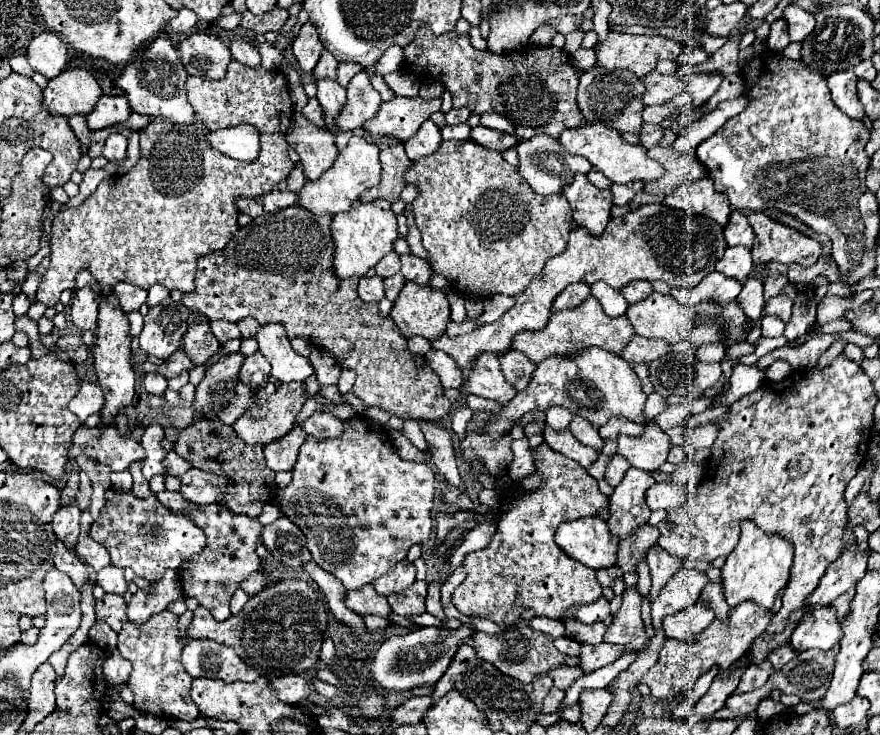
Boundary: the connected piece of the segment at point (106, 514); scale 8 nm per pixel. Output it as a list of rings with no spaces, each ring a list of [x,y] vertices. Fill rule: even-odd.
[[[108,490],[106,506],[92,524],[90,538],[100,542],[108,550],[114,566],[128,566],[136,576],[142,576],[148,582],[162,578],[166,568],[178,568],[186,560],[190,560],[190,556],[206,548],[206,536],[202,528],[188,520],[188,516],[170,512],[170,508],[158,504],[154,492],[150,492],[148,498],[138,498],[132,492],[118,494],[114,490]]]

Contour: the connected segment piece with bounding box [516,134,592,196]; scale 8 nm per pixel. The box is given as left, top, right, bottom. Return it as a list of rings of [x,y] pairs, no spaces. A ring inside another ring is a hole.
[[[534,136],[530,140],[520,140],[520,144],[516,146],[516,152],[518,152],[518,158],[520,158],[520,166],[518,166],[518,172],[522,174],[522,178],[530,184],[530,188],[538,194],[560,194],[562,188],[566,184],[572,182],[574,174],[576,172],[582,172],[582,174],[588,174],[592,170],[592,164],[582,158],[582,156],[570,156],[562,150],[556,150],[556,138],[550,138],[550,136]]]

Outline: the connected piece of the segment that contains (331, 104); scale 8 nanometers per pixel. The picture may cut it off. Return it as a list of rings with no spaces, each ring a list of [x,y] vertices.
[[[318,80],[316,98],[322,104],[326,128],[332,134],[338,134],[340,130],[336,128],[336,118],[338,118],[338,112],[342,110],[342,104],[346,104],[346,90],[336,80]]]

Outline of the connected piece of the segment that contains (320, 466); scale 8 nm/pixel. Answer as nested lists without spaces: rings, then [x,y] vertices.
[[[354,416],[346,422],[344,434],[336,440],[318,442],[312,436],[306,438],[292,470],[292,482],[280,492],[280,502],[284,514],[304,532],[314,562],[334,574],[344,588],[358,590],[394,570],[394,564],[406,558],[412,544],[424,544],[430,538],[434,478],[434,468],[428,466],[428,462],[416,464],[398,458],[382,426],[366,416]]]

